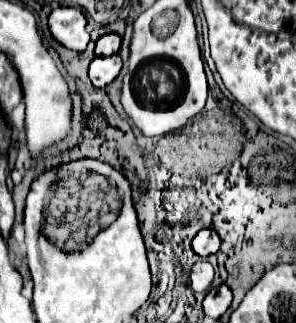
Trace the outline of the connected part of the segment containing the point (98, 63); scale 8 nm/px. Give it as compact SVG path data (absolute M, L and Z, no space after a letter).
M118 55L96 57L90 63L90 79L96 87L106 87L108 83L112 83L118 77L120 69L122 69L122 59Z

